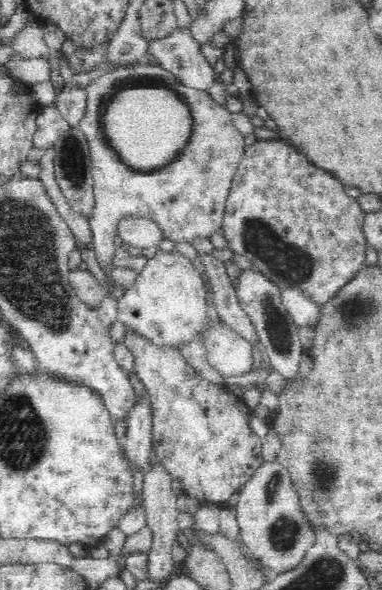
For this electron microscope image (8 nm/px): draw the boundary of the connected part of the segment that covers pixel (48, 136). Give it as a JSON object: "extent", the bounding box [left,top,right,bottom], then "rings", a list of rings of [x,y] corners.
{"extent":[34,105,71,151],"rings":[[[55,105],[42,107],[36,121],[38,129],[34,136],[34,147],[45,151],[54,148],[59,136],[71,128]]]}

